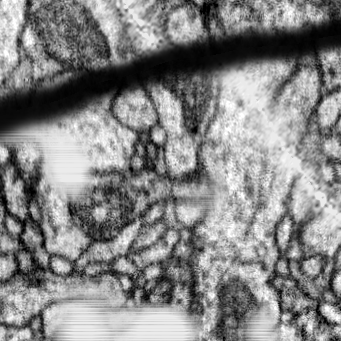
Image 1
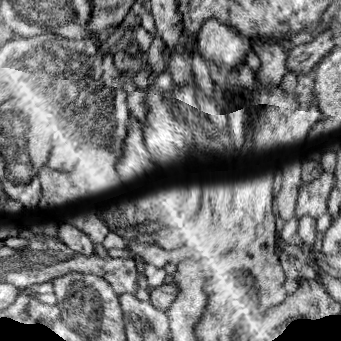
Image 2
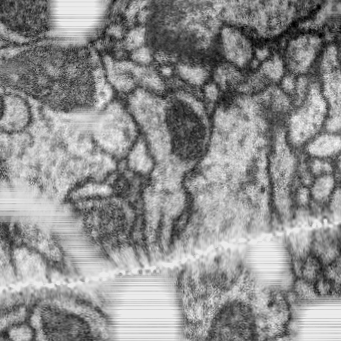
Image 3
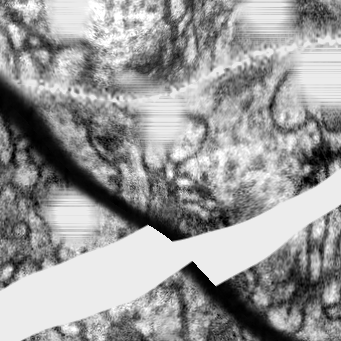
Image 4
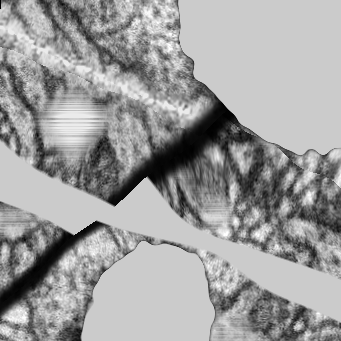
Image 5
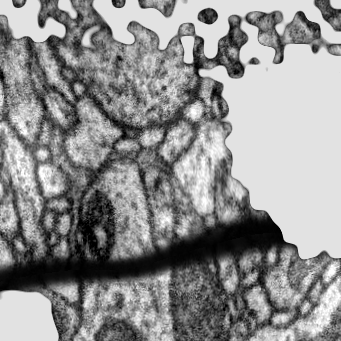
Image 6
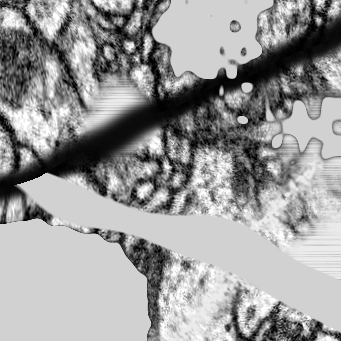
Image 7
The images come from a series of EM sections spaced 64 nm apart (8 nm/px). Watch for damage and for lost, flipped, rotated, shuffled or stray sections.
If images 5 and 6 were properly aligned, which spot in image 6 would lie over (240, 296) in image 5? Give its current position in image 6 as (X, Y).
(274, 254)

